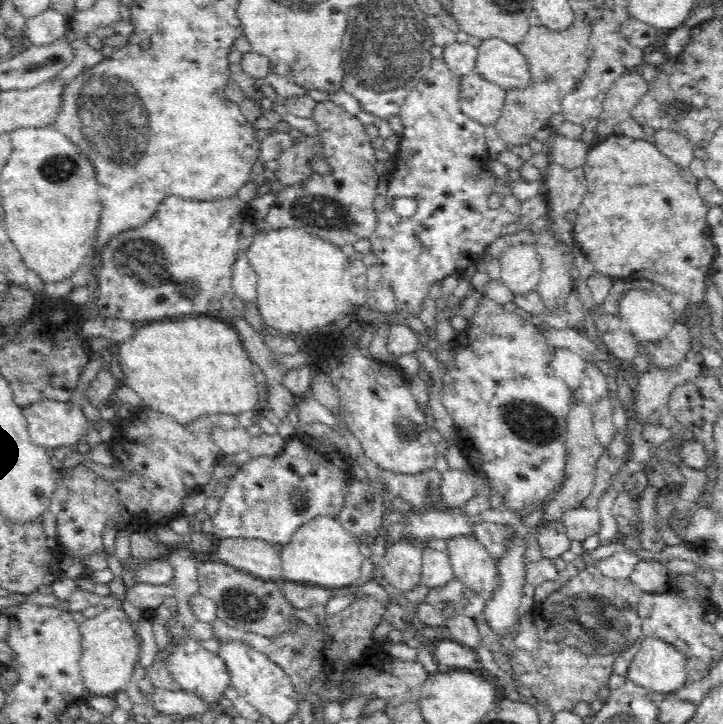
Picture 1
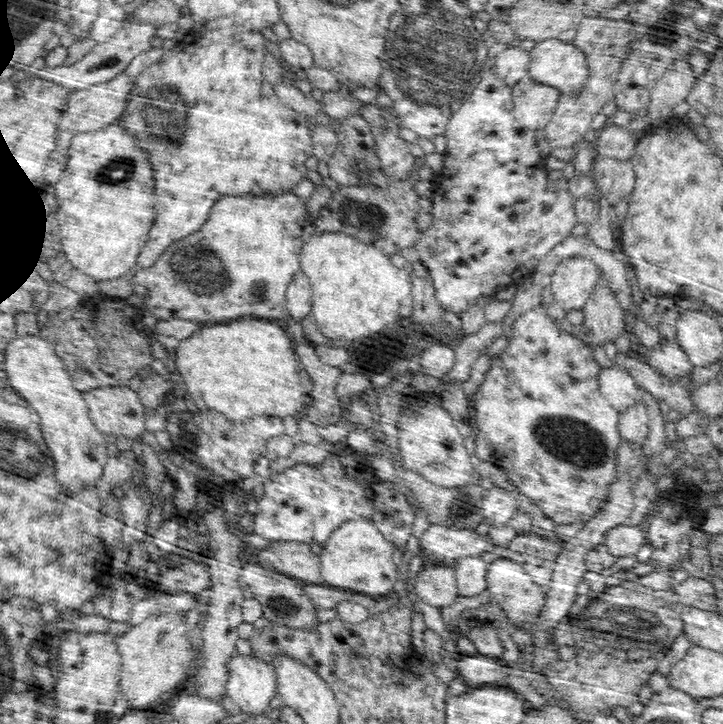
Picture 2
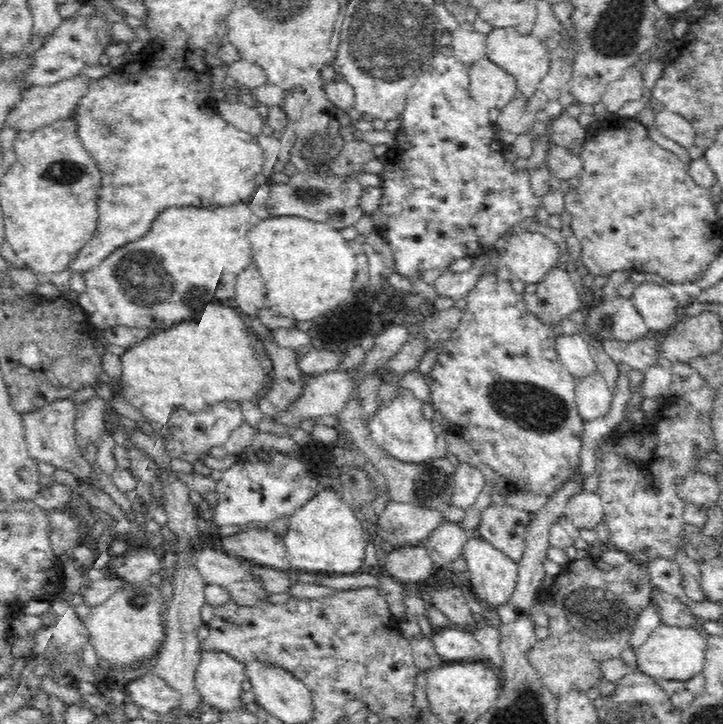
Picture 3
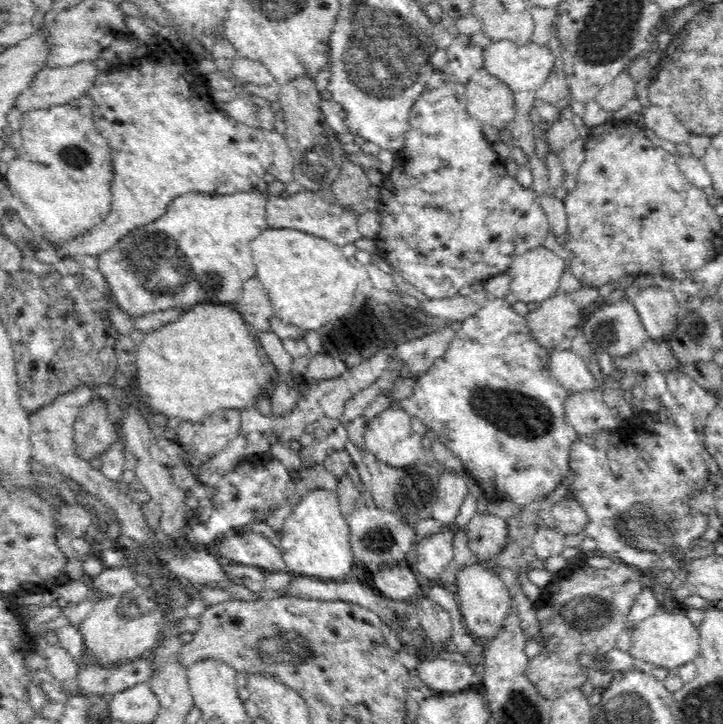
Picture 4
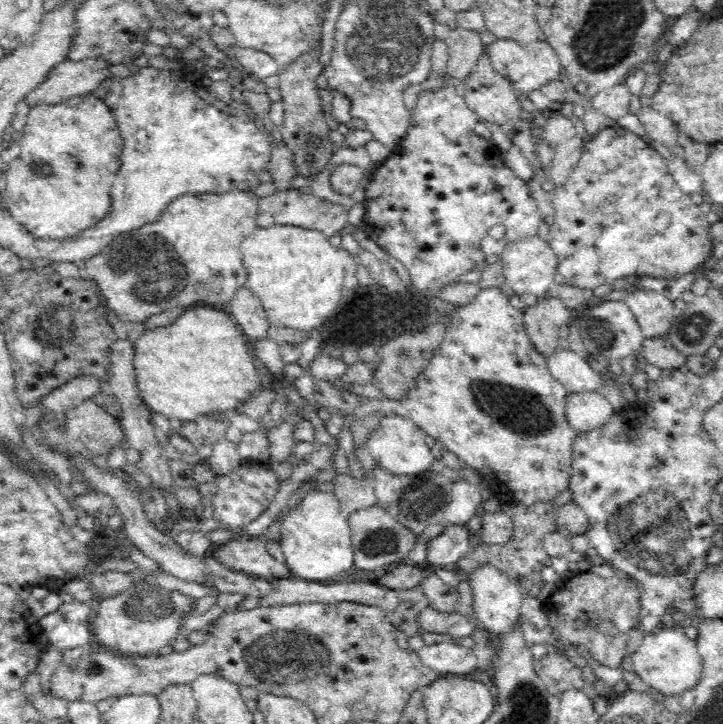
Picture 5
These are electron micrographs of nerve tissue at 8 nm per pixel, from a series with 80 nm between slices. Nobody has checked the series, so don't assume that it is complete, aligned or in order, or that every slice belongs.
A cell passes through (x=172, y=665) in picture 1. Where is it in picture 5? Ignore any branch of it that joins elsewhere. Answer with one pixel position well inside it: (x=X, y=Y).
(x=219, y=702)

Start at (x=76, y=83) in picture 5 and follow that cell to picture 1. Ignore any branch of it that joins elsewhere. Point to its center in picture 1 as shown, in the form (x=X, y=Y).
(x=37, y=107)

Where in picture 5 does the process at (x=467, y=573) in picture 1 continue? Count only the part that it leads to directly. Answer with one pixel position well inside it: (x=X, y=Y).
(x=498, y=601)

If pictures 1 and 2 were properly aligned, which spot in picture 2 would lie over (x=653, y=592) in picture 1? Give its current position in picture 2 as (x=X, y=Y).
(x=694, y=603)

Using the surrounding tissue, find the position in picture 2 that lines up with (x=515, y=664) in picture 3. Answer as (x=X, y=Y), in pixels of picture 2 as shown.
(x=542, y=686)

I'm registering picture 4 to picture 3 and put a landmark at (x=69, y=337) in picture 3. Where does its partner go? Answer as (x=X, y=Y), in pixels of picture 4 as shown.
(x=82, y=325)

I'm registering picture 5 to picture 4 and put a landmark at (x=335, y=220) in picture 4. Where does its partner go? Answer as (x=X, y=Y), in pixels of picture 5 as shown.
(x=327, y=211)

